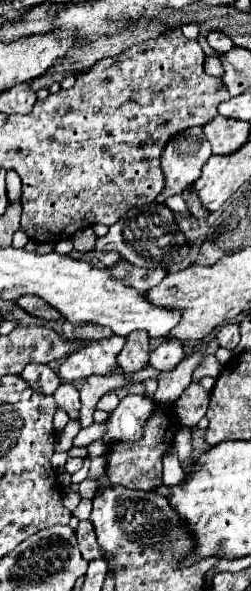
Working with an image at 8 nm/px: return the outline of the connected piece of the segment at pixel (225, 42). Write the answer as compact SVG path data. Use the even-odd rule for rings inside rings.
M209 32L207 34L207 42L213 50L217 50L219 54L225 54L227 50L231 50L235 44L231 42L231 38L227 38L225 34L219 34L219 32Z

